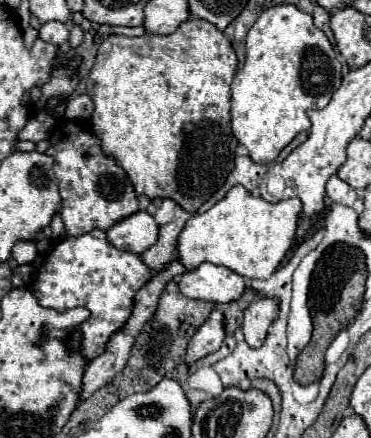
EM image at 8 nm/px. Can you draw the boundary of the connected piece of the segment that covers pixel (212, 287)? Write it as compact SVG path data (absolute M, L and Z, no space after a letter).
M201 263L195 271L185 271L181 275L179 291L191 299L229 303L241 297L245 291L245 279L227 267Z

